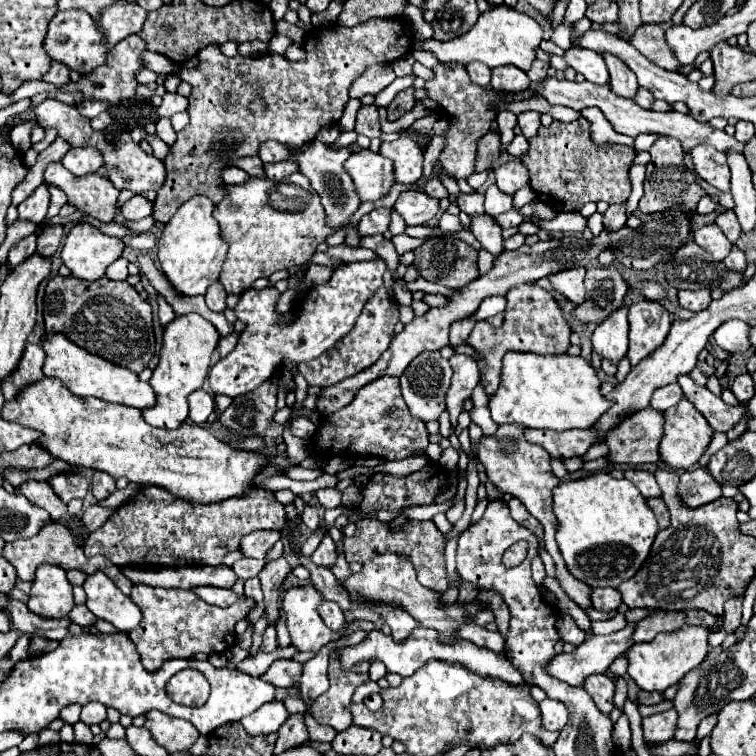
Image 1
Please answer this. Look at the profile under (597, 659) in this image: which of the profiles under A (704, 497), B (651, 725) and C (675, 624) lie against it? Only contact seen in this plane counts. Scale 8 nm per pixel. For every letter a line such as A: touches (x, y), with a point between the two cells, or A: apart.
A: apart
B: apart
C: touches (631, 635)

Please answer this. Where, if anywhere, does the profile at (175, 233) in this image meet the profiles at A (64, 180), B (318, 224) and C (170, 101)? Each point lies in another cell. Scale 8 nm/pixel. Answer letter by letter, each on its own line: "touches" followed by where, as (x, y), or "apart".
A: apart
B: touches (221, 239)
C: apart

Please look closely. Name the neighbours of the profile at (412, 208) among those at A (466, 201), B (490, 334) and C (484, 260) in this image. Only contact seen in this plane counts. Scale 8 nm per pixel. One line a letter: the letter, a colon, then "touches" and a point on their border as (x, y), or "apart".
A: apart
B: apart
C: apart

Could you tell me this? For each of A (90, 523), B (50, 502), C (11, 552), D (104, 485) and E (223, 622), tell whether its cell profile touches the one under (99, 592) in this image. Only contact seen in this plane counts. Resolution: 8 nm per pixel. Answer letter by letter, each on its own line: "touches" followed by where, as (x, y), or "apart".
A: apart
B: apart
C: touches (111, 580)
D: apart
E: touches (139, 609)

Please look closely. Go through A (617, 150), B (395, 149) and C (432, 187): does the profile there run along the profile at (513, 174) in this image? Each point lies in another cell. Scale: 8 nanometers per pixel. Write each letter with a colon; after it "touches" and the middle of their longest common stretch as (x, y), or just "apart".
A: touches (527, 170)
B: apart
C: apart

